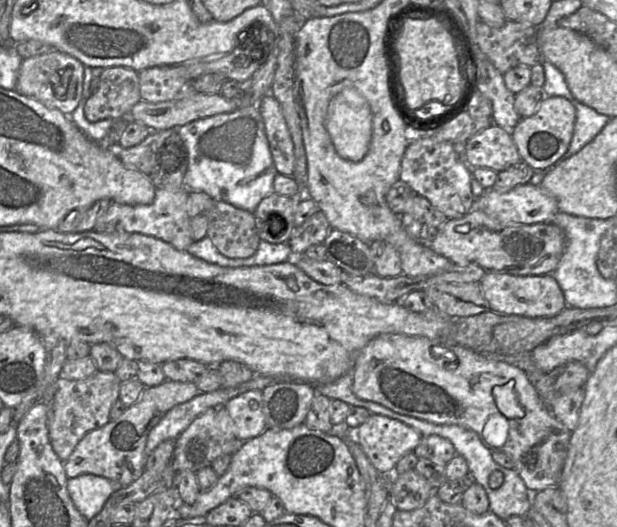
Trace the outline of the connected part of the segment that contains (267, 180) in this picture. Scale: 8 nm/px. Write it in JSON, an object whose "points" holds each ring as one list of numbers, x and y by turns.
{"points":[[250,105,230,113,221,113,197,119,176,128,188,155,188,167,184,176,184,187,202,191,215,201,229,203,254,213,260,201,274,192,273,181,278,174,265,134,264,121,259,105]]}

